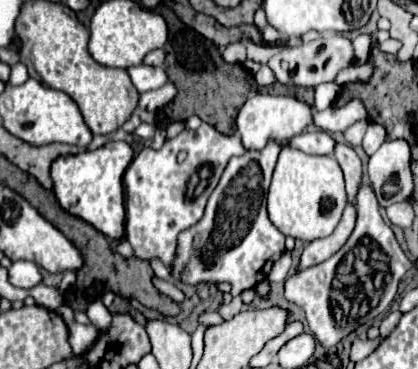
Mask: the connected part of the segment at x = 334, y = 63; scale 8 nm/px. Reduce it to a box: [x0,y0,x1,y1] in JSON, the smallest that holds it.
[269,36,353,88]

